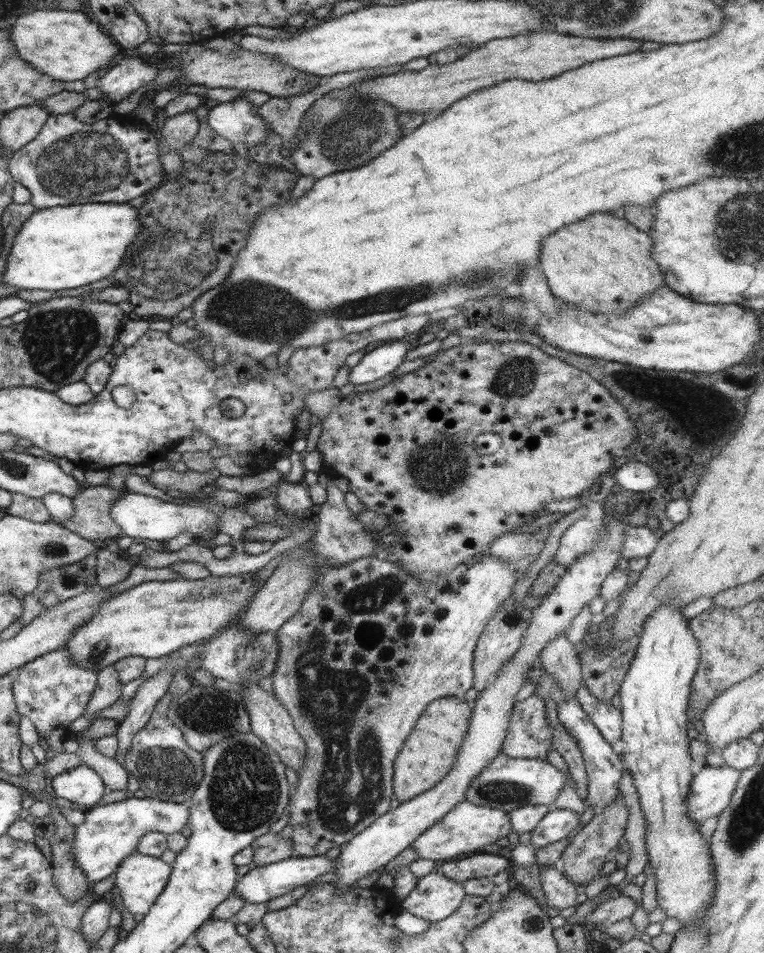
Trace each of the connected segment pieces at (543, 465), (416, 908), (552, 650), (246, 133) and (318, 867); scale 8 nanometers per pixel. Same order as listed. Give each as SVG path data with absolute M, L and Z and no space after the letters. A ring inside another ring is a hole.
M485 341L482 344L474 343L469 345L454 346L454 348L450 348L450 350L445 350L444 352L440 353L431 363L422 364L415 371L396 377L393 381L379 389L361 393L349 393L341 399L340 405L336 406L336 408L330 412L330 415L326 418L326 421L322 421L322 426L323 429L316 447L318 452L322 454L322 470L324 472L329 472L331 475L336 477L346 478L350 486L349 491L356 494L356 496L359 498L362 504L364 504L368 511L374 511L380 514L386 514L386 516L391 516L391 524L389 524L386 531L388 533L400 534L400 536L384 542L384 546L387 548L389 553L392 554L390 561L398 563L401 566L401 569L410 571L420 582L424 583L435 581L440 575L447 573L449 570L456 568L458 565L461 565L464 562L470 562L472 556L475 556L477 553L482 553L483 550L488 551L490 542L492 542L492 540L494 540L499 534L508 533L508 530L512 530L514 526L522 526L525 522L528 522L528 520L530 521L537 515L544 513L544 509L542 509L542 507L545 504L555 500L568 500L568 498L580 496L584 490L590 489L591 485L595 482L596 478L600 476L600 474L608 472L610 466L612 466L612 463L614 462L614 458L616 458L616 456L620 456L622 452L626 450L626 446L628 446L628 444L634 440L634 436L637 434L637 430L634 430L634 426L632 426L632 423L630 423L628 414L626 414L626 411L624 411L622 405L618 404L618 402L616 402L616 398L614 398L614 396L612 396L612 394L610 394L610 392L608 392L608 390L606 390L602 384L596 382L596 380L594 380L587 372L576 368L575 365L571 365L570 363L562 362L561 360L558 360L558 358L548 356L548 354L536 348L536 346L509 341ZM484 432L494 432L494 434L498 434L498 436L502 438L502 442L504 442L504 446L501 446L504 452L502 452L502 450L498 450L496 451L496 454L493 453L490 456L480 456L480 454L476 454L476 452L474 452L474 438L476 438L476 436L480 436L480 434L484 434Z
M436 870L418 879L415 889L398 905L432 923L448 918L462 904L464 897L465 891L460 883L445 878Z
M568 633L559 634L543 648L539 664L551 674L565 696L575 696L583 685L578 648L568 641Z
M248 98L236 99L235 102L219 103L210 110L208 124L214 132L217 132L219 138L224 137L233 144L244 144L246 148L256 144L262 146L271 130L266 121L258 113L256 104L254 102L251 104Z
M325 854L311 857L292 856L286 860L280 860L272 864L267 864L266 866L252 869L239 878L234 892L236 892L245 903L268 903L274 898L282 898L283 895L292 892L300 886L310 885L318 876L322 876L322 874L332 870L334 871L337 866L339 866L338 858L336 860L328 859Z

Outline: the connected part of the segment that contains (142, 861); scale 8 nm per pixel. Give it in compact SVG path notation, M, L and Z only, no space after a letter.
M138 851L127 856L115 872L114 884L120 890L125 910L146 916L166 889L172 871L172 865L160 858Z

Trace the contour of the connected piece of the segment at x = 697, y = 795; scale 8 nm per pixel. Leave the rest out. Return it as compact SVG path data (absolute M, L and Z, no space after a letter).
M706 765L700 770L690 783L686 805L690 820L700 827L709 818L722 814L731 803L740 778L740 771L725 765Z

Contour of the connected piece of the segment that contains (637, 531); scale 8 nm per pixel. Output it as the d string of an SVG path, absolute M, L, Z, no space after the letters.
M625 523L626 536L623 539L622 557L628 561L648 558L660 542L660 534L646 527L631 527Z

